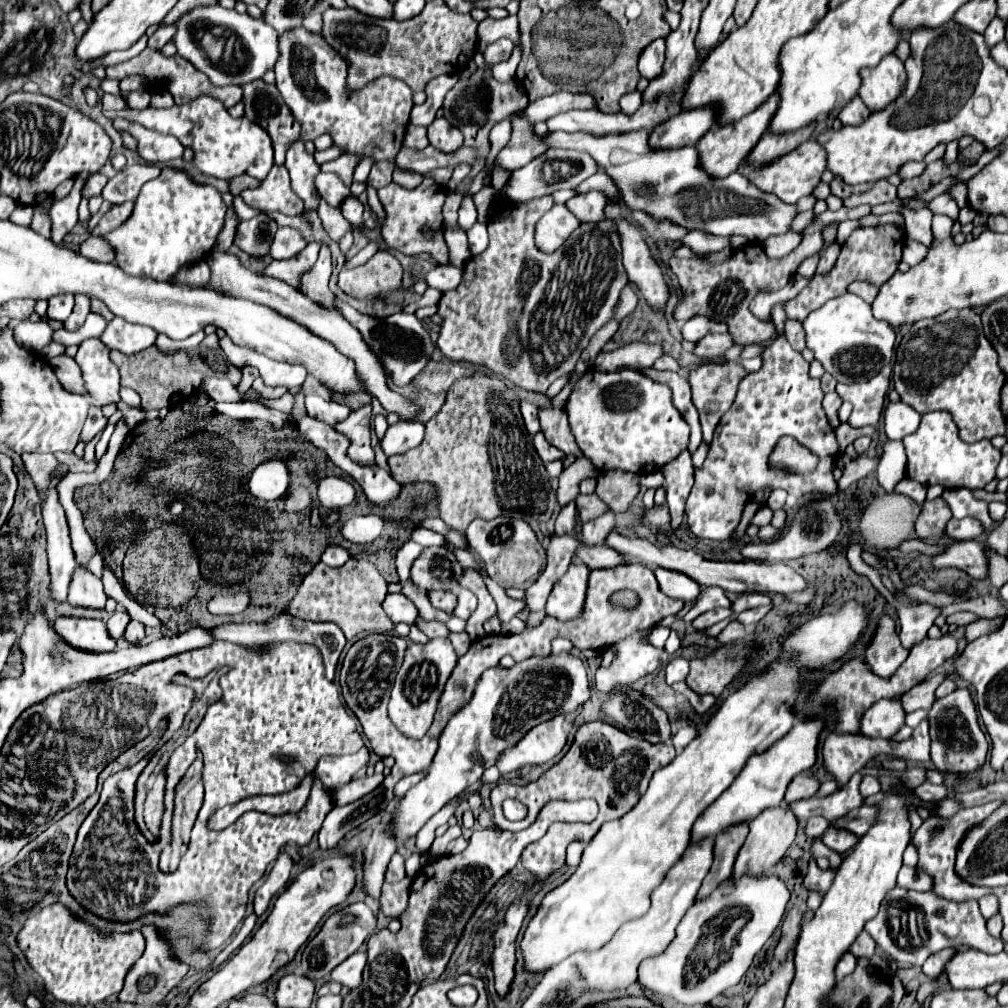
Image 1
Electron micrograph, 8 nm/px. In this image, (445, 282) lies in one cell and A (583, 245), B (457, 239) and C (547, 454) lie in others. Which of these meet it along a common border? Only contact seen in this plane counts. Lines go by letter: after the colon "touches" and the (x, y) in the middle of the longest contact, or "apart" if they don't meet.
A: touches (457, 285)
B: touches (456, 265)
C: apart

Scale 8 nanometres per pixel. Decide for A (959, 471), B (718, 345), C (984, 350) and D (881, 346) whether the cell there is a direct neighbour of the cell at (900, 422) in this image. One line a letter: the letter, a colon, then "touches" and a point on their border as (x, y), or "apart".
A: touches (914, 430)
B: apart
C: touches (910, 407)
D: apart

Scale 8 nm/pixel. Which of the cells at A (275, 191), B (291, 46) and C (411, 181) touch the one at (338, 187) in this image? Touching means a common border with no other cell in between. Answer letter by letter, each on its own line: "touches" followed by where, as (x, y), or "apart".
A: apart
B: touches (315, 184)
C: apart

